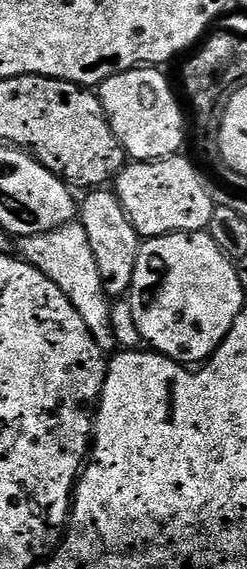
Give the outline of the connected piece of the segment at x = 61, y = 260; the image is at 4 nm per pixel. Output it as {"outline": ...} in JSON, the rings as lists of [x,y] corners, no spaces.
{"outline":[[[72,223],[54,229],[51,233],[36,233],[34,237],[22,238],[21,245],[22,256],[27,264],[40,269],[48,279],[57,283],[80,313],[92,315],[108,308],[109,301],[103,292],[101,271],[97,271],[97,259],[93,257],[93,247],[83,224]]]}

